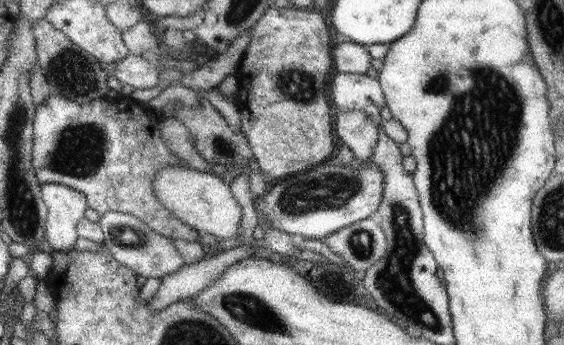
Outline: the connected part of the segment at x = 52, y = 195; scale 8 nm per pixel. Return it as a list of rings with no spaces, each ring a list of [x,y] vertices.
[[[43,183],[39,187],[47,207],[45,240],[53,251],[68,251],[78,239],[75,225],[84,218],[87,207],[84,194],[58,183]]]

